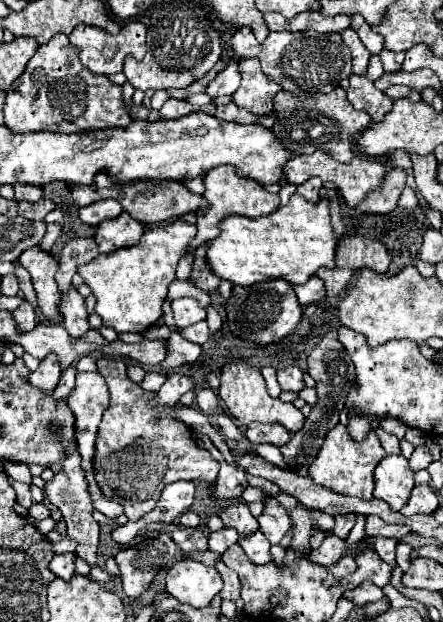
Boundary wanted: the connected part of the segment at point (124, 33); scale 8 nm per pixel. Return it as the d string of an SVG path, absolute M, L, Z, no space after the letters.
M130 20L122 26L122 30L112 36L108 32L102 32L102 28L90 28L90 26L78 26L70 34L70 44L78 48L78 56L86 68L90 68L96 74L116 74L122 72L124 58L132 54L136 60L142 60L146 54L146 26L138 20Z

